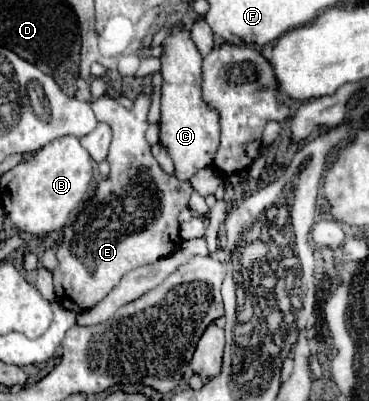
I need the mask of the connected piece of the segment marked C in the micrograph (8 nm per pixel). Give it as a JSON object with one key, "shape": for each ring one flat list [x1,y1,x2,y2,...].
{"shape":[[181,24,175,26,173,34,167,36,163,40,163,56,161,56,161,74,163,74,163,92,161,92,161,120,159,120,159,142,167,148,173,164,175,164,175,174,179,180,189,180,197,170,205,168,207,164,213,162,215,152,219,148,219,134,221,134,221,126,219,126,219,112,215,108,211,108,205,100,203,100,203,90,201,90,201,82,203,82,203,58,197,52,189,30,185,30]]}

